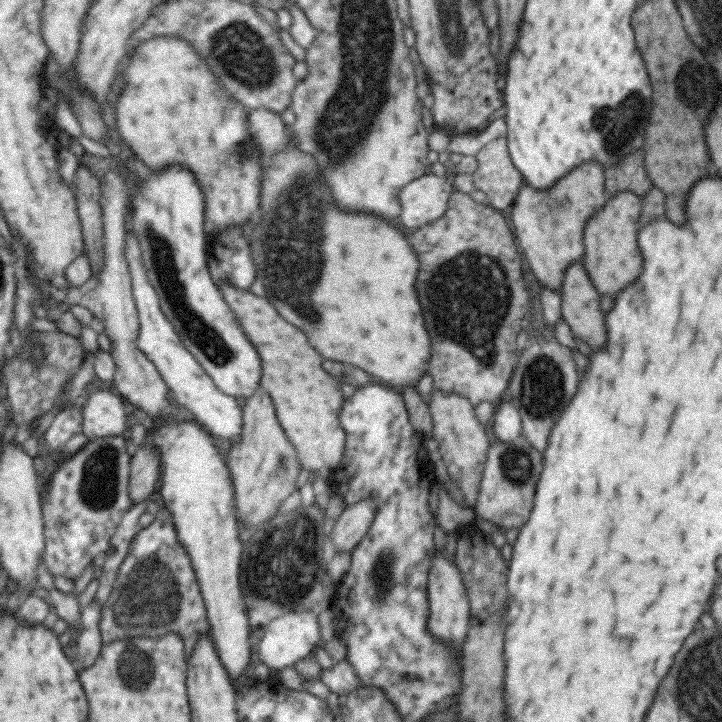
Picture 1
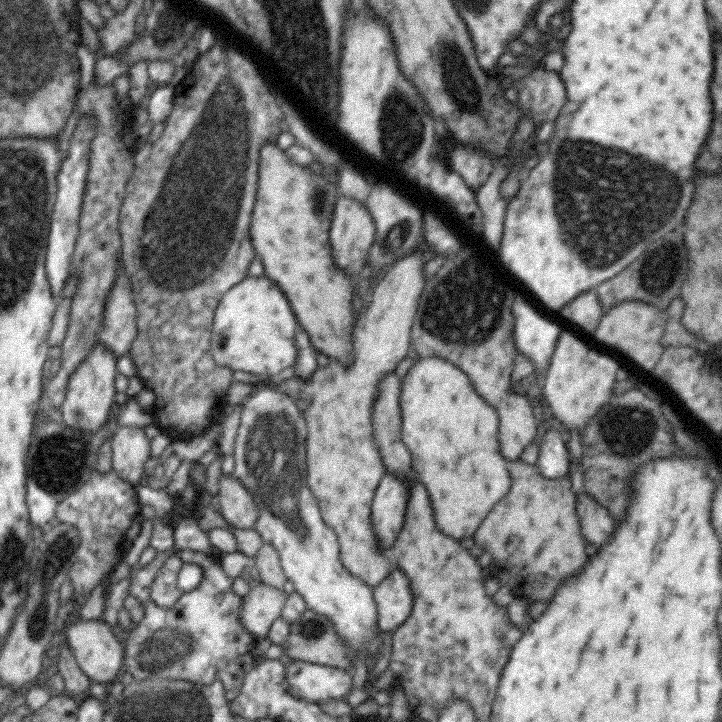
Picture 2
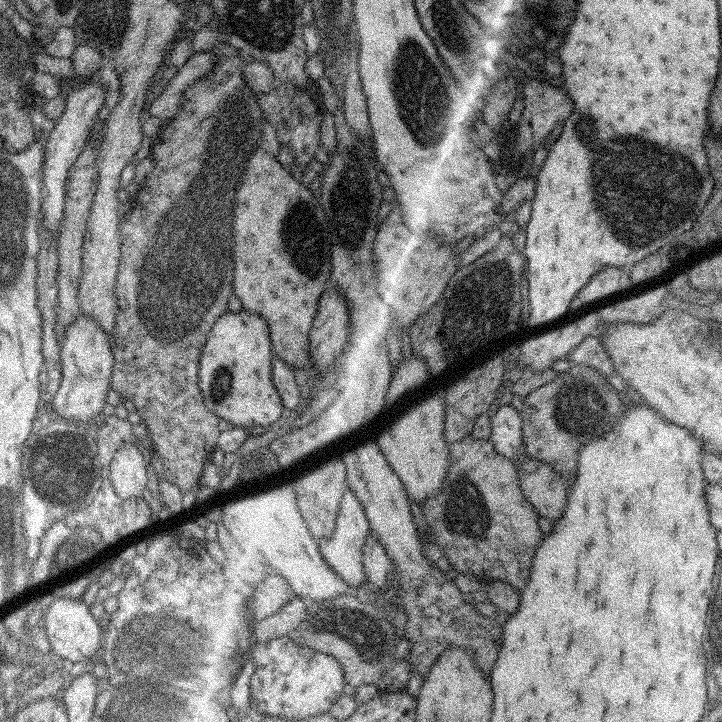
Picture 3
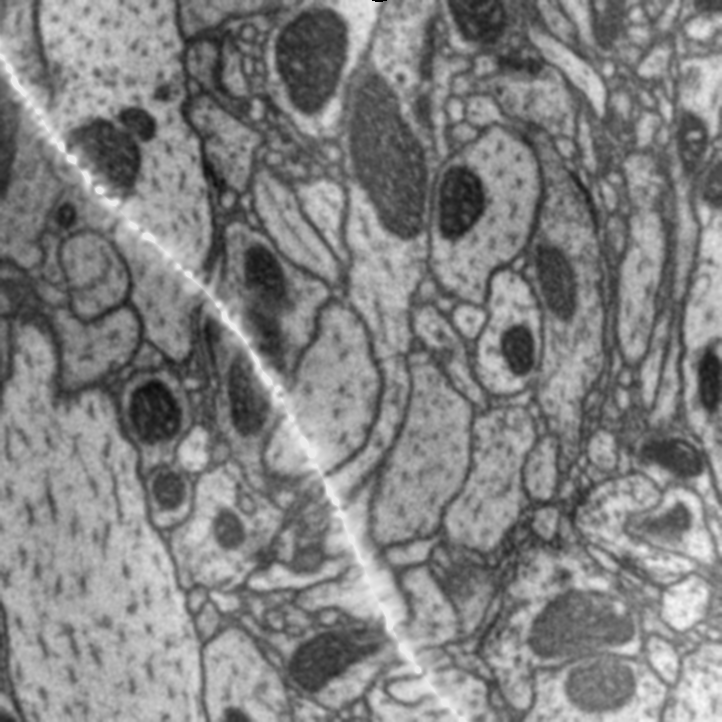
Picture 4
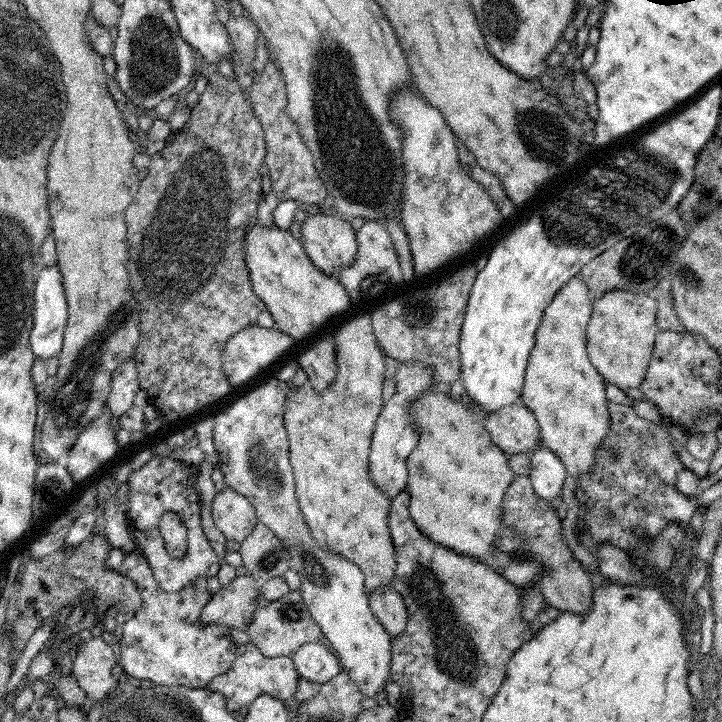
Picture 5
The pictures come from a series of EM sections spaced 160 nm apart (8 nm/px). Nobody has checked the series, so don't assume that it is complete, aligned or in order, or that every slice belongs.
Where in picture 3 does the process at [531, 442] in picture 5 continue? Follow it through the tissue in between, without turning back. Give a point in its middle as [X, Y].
[472, 332]

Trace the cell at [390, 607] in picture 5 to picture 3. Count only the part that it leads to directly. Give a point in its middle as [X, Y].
[375, 560]

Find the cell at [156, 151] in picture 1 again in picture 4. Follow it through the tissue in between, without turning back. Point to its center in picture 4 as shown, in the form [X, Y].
[487, 204]

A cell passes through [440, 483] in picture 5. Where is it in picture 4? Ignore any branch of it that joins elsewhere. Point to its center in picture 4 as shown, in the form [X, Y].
[336, 396]

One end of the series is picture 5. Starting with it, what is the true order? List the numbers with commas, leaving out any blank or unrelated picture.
5, 2, 3, 4, 1

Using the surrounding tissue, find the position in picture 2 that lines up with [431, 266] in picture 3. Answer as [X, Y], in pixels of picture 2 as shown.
[431, 236]

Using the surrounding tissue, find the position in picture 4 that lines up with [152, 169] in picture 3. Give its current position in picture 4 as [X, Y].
[570, 166]

